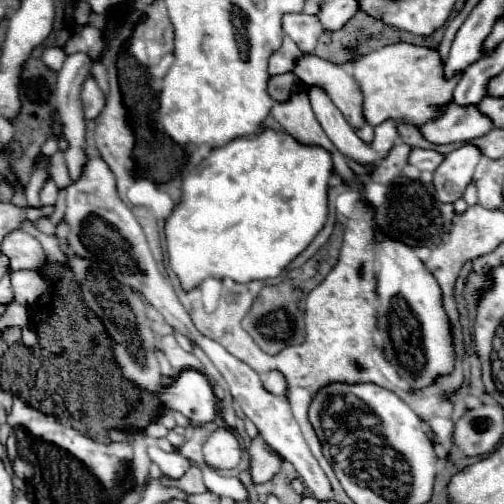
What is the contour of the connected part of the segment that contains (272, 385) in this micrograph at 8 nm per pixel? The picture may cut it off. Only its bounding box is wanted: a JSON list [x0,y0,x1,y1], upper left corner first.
[262,372,286,396]

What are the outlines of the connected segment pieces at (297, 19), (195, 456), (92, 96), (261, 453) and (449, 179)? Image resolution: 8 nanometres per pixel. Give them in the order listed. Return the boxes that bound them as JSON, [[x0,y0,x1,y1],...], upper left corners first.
[[282,14,324,52],[180,426,208,462],[80,74,104,120],[248,438,282,484],[434,144,480,202]]

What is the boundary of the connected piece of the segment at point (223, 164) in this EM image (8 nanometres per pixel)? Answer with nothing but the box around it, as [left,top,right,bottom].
[164,130,332,292]

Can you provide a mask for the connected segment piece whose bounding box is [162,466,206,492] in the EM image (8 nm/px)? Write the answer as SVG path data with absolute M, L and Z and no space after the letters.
M192 466L180 480L166 480L162 476L162 482L166 486L176 486L176 488L180 488L184 492L206 492L206 486L202 482L202 472L196 466Z

